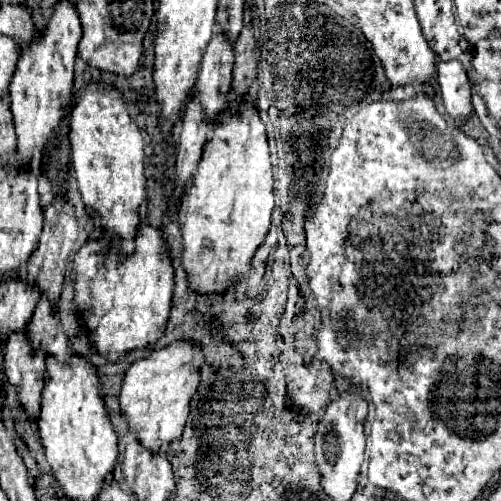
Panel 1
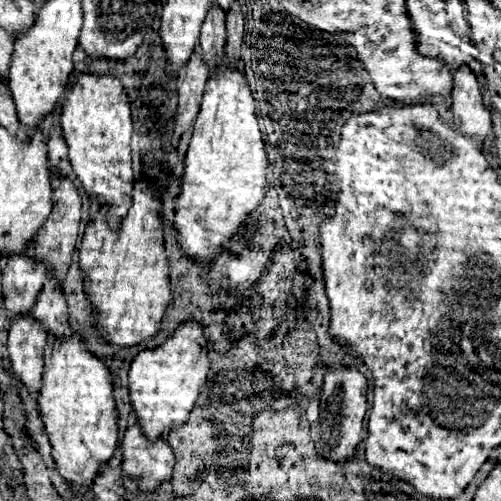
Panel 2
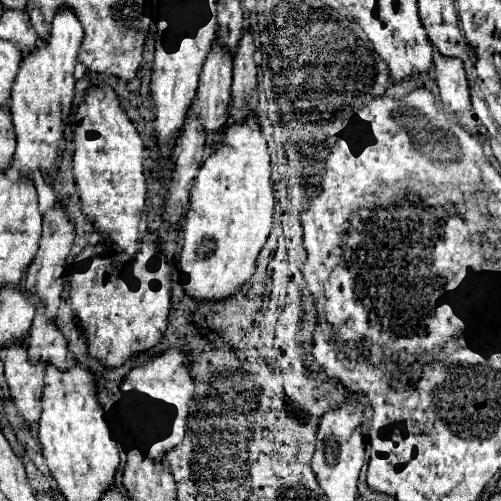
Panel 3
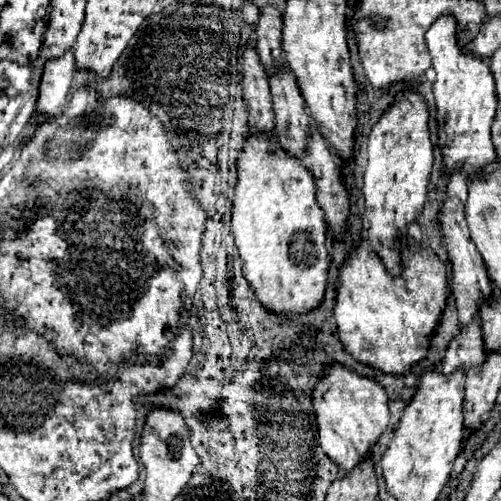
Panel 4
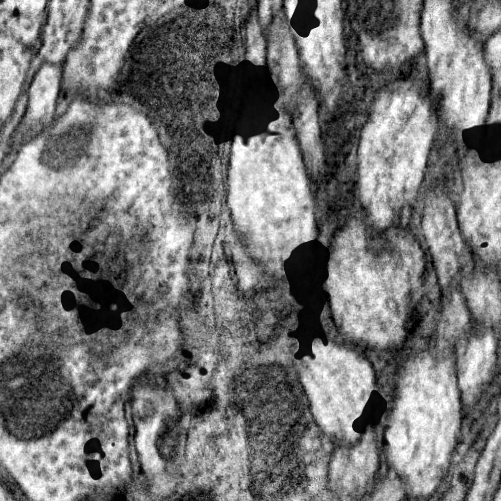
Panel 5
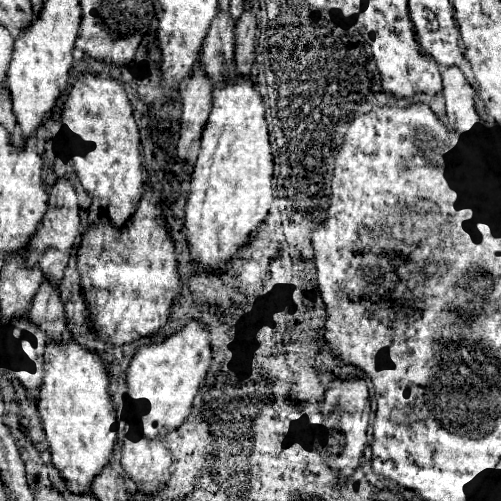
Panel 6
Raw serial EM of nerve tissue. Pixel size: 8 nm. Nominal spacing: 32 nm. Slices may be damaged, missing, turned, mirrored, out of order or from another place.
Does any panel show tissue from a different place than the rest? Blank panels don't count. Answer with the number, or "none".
none

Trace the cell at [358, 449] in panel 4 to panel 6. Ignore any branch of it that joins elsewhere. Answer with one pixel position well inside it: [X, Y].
[164, 378]

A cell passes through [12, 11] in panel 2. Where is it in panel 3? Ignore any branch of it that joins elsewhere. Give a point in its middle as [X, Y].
[16, 26]

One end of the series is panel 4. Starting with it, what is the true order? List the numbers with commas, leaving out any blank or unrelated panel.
4, 3, 1, 5, 6, 2

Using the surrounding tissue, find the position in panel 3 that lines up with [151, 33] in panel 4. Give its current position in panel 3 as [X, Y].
[349, 33]

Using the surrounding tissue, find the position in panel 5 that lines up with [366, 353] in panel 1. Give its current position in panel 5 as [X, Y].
[134, 353]

